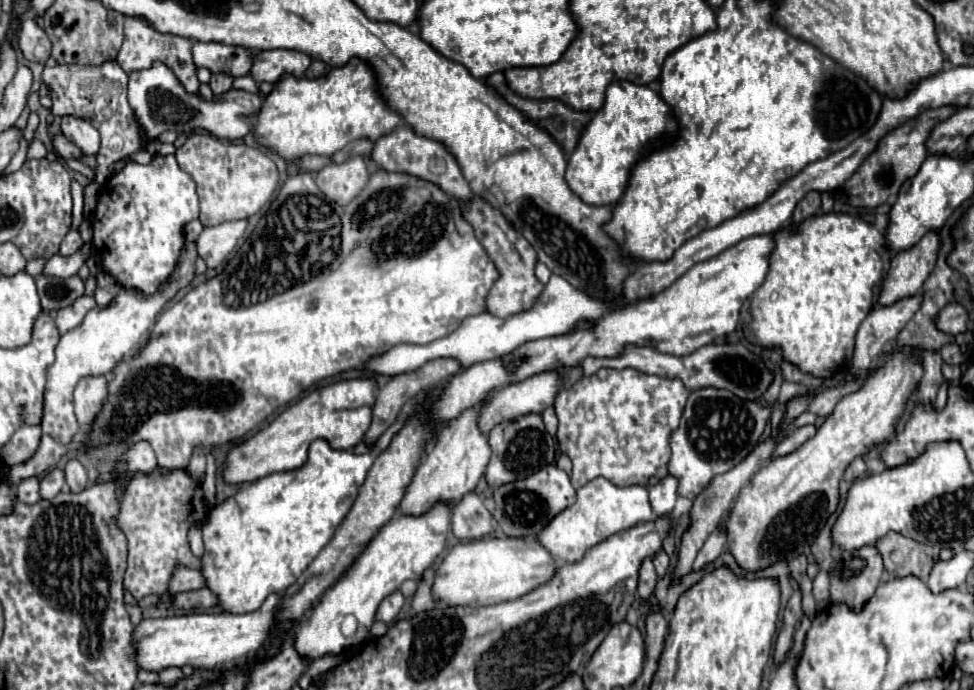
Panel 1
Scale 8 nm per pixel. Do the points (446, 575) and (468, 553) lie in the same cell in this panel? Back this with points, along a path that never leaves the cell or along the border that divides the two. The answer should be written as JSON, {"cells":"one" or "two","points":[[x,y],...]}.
{"cells":"one","points":[[455,566]]}

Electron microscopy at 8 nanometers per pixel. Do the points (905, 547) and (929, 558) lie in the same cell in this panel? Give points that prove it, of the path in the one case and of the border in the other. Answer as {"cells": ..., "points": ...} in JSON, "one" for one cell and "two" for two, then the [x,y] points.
{"cells":"one","points":[[917,547],[927,559]]}

